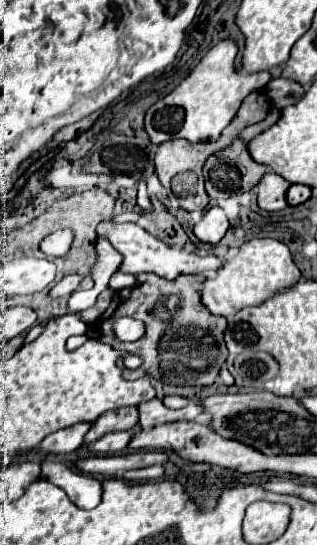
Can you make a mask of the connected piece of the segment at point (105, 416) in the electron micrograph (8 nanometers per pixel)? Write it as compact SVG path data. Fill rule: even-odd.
M120 407L114 411L102 413L90 427L90 431L84 437L84 443L94 443L102 435L114 433L114 431L128 431L138 423L138 409L136 407Z

